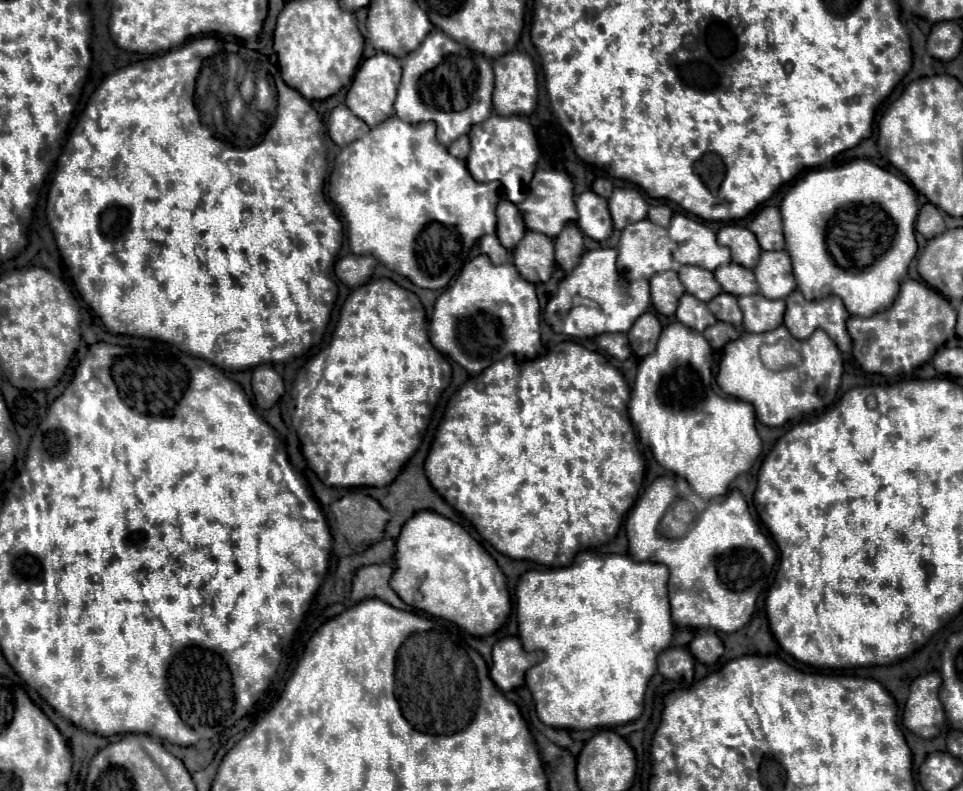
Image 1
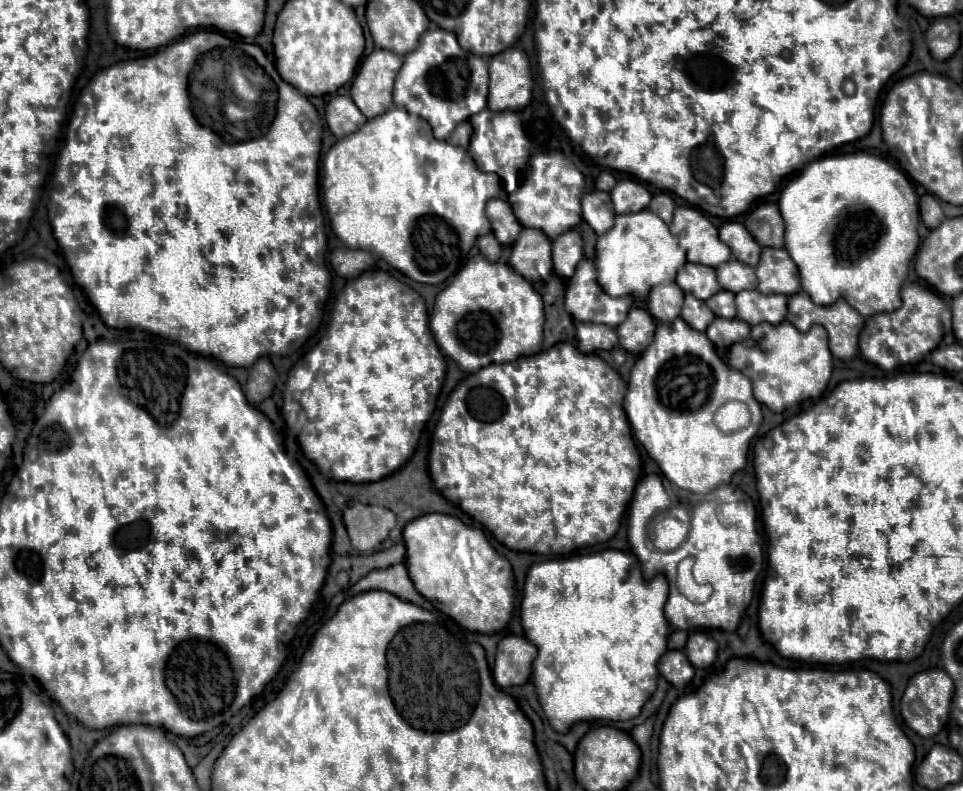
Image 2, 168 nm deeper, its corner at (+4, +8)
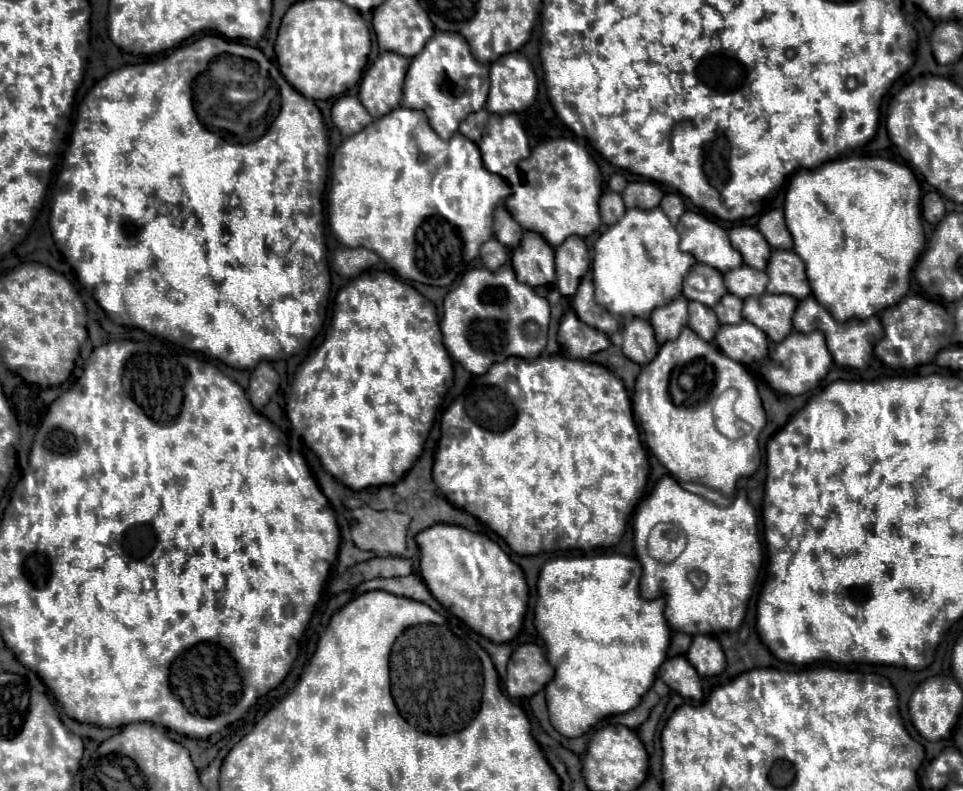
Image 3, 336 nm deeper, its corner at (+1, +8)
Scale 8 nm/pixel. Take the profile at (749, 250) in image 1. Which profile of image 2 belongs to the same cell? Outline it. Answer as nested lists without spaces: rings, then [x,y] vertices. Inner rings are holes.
[[[726,222],[720,226],[720,240],[728,244],[732,256],[748,266],[756,266],[760,260],[760,244],[750,236],[750,232],[740,222]]]

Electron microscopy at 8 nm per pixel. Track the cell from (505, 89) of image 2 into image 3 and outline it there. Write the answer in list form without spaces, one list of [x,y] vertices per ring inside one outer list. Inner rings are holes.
[[[507,54],[491,64],[491,88],[485,108],[493,114],[519,114],[537,97],[537,76],[523,54]]]

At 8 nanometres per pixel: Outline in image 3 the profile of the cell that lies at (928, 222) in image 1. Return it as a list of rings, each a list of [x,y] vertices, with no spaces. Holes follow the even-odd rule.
[[[927,192],[923,196],[923,218],[929,222],[929,224],[937,224],[943,216],[945,216],[945,206],[943,206],[943,198],[939,192]]]

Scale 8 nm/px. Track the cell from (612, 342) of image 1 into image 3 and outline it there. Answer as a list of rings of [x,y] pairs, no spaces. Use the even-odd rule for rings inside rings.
[[[571,308],[559,320],[557,342],[563,346],[567,356],[571,354],[571,356],[583,358],[583,360],[609,346],[609,338],[603,332],[583,324]]]

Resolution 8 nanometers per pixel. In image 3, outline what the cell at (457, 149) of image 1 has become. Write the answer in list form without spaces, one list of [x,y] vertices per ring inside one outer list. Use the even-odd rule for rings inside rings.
[[[487,110],[473,112],[473,114],[469,114],[469,116],[459,124],[459,132],[461,132],[463,136],[467,136],[469,140],[479,142],[481,136],[483,136],[483,130],[485,130],[487,118],[489,118],[489,112],[487,112]]]

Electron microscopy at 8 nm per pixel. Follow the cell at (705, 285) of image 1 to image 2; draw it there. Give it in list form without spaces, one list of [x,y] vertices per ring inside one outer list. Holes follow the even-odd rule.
[[[686,262],[684,268],[680,268],[680,272],[676,274],[676,284],[680,284],[684,292],[690,292],[700,300],[708,300],[712,294],[720,292],[714,268],[692,262]]]

